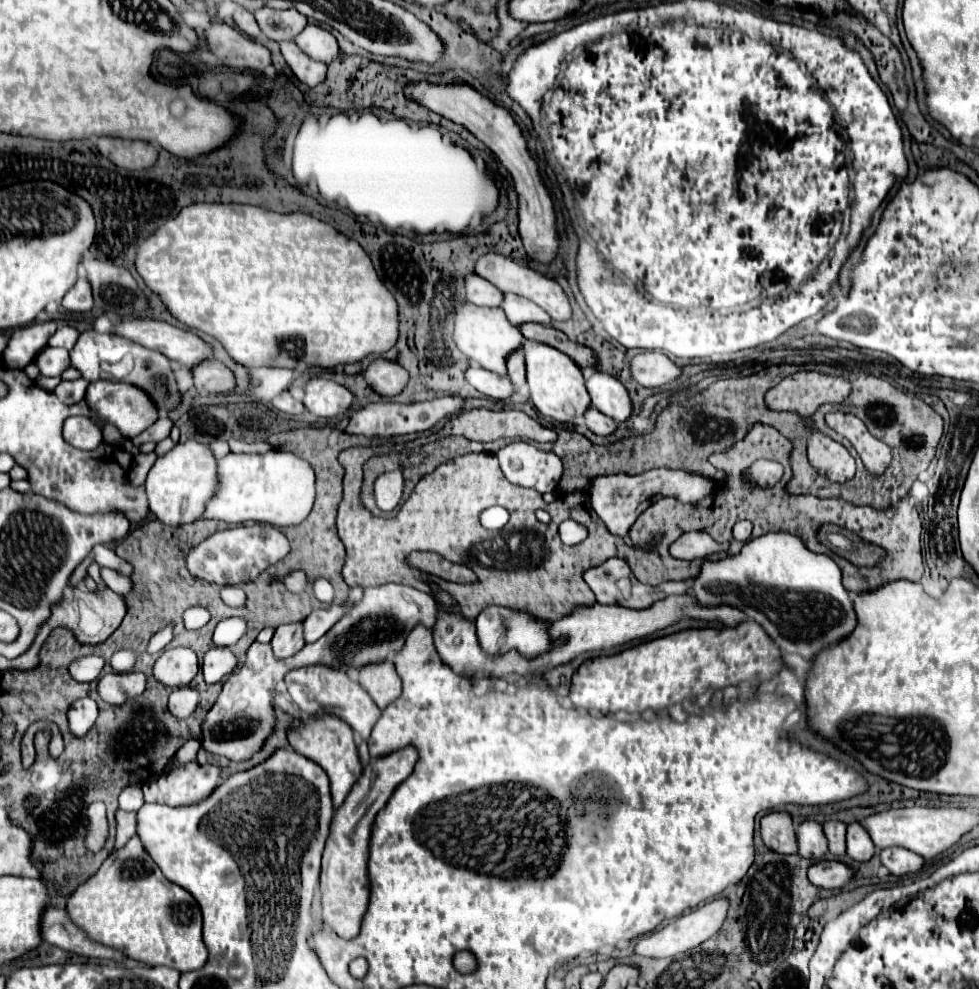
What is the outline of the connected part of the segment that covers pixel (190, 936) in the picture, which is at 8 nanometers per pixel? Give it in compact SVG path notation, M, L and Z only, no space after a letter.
M131 837L121 849L115 849L91 879L69 895L67 915L75 927L87 933L91 941L121 951L125 957L145 965L165 965L183 973L201 969L207 963L207 949L201 939L201 909L197 901L189 891L163 877L159 867L151 863L151 857L143 851L139 837Z

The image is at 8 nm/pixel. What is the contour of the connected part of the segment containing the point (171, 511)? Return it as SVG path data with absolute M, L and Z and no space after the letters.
M191 439L185 443L177 443L169 453L161 455L151 467L145 481L151 513L161 523L171 527L197 521L205 513L205 505L215 497L217 487L217 459L213 451L207 445Z

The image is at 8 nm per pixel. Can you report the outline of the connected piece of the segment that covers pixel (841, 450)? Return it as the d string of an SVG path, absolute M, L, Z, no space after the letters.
M813 431L809 439L809 463L829 481L845 483L855 475L855 459L849 451L819 431Z

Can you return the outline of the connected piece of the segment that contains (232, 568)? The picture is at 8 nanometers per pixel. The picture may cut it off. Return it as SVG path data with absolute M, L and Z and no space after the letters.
M271 525L265 527L235 527L223 533L213 533L199 545L183 553L187 569L193 577L217 585L243 585L255 581L267 567L275 565L289 553L287 537Z

